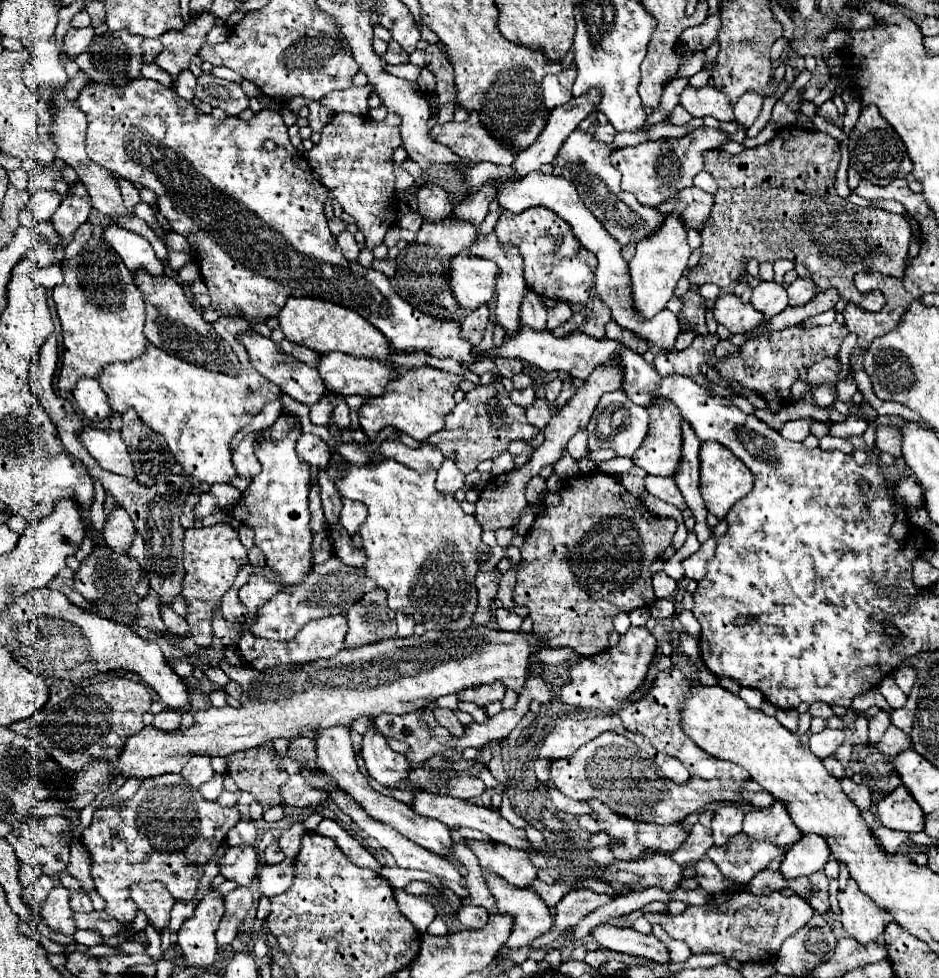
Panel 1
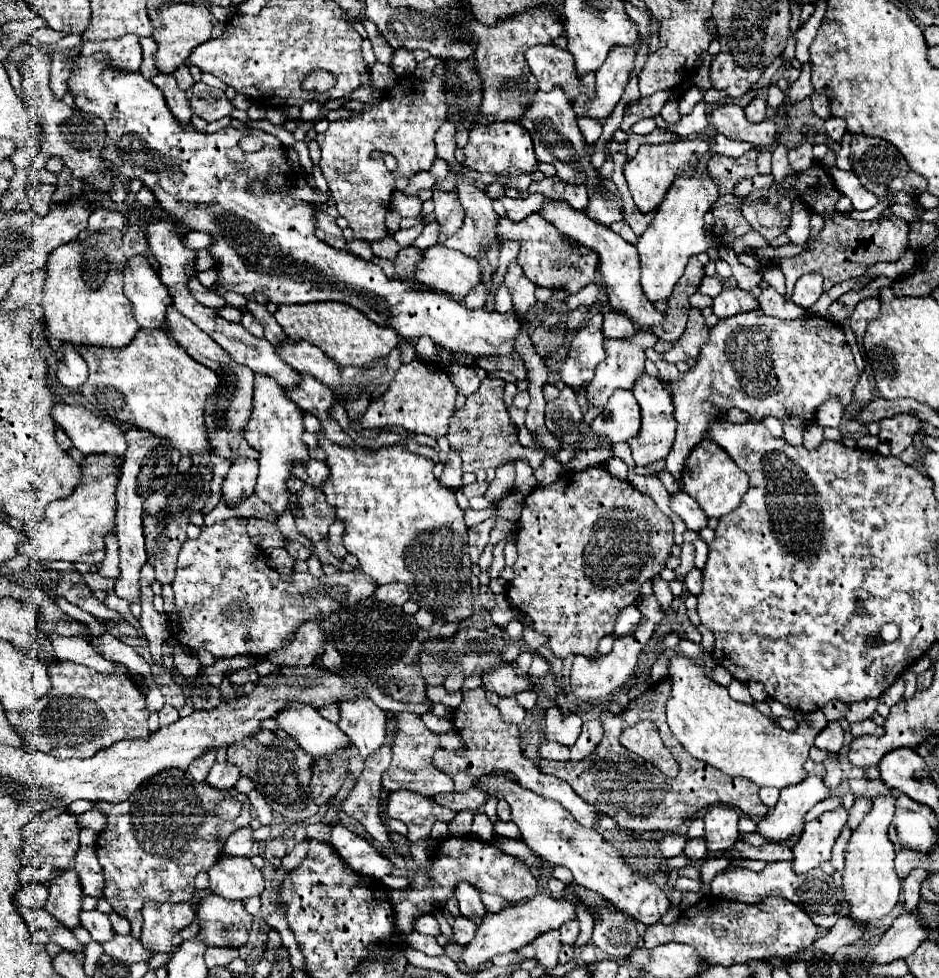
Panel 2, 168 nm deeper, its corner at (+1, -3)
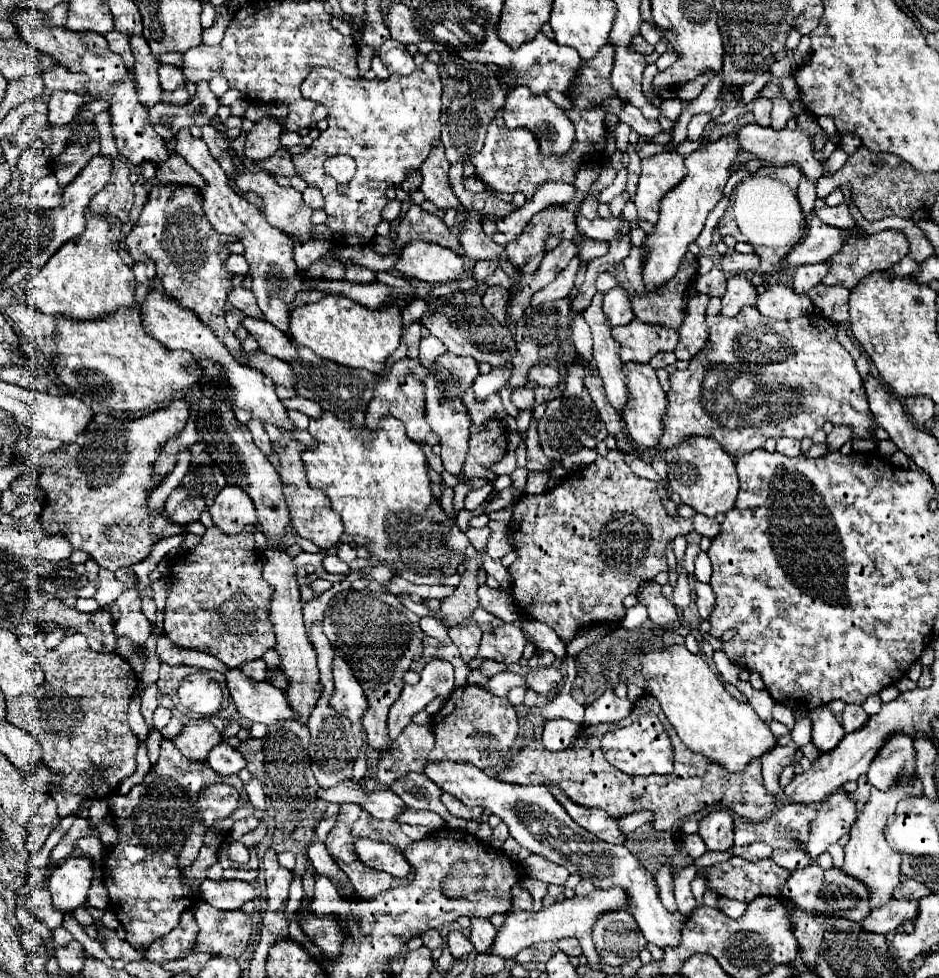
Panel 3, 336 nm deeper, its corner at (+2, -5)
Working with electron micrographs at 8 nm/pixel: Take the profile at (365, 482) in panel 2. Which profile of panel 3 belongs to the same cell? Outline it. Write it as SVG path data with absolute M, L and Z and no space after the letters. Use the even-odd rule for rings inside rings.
M322 409L320 419L310 419L308 433L318 443L316 449L302 453L308 483L330 495L332 509L340 513L346 535L362 535L370 539L370 543L366 545L372 555L372 559L368 559L370 565L390 563L398 569L400 577L412 583L440 583L444 575L456 573L460 565L458 553L464 553L470 541L458 529L458 525L444 515L440 503L434 501L426 473L426 455L420 445L412 443L406 437L402 421L384 417L380 421L380 429L358 429L336 419L334 413Z

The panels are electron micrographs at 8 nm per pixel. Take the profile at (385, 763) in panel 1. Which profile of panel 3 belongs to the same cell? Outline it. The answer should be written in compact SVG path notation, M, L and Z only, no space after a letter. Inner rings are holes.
M334 653L332 677L334 693L330 697L330 707L348 717L352 723L358 723L364 717L364 711L368 709L366 697L358 679L354 677L352 669L348 669L348 663L340 657L340 653Z

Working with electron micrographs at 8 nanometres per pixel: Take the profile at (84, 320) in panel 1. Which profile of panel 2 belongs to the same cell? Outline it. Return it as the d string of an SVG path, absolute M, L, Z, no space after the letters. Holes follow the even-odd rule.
M117 229L95 231L95 233L83 231L73 243L49 255L41 307L45 311L49 345L57 357L63 355L65 343L71 343L75 349L81 347L99 347L99 349L115 349L115 351L125 349L141 329L137 319L133 317L133 307L129 307L129 299L125 299L123 295L121 269L125 267L125 255L121 251L121 243L123 243L123 233Z

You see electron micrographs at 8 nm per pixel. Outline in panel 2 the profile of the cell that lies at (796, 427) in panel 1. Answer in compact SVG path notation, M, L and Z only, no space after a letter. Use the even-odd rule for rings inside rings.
M787 425L783 439L785 439L787 443L801 445L801 441L803 441L803 429L801 429L801 427L793 427L793 425Z

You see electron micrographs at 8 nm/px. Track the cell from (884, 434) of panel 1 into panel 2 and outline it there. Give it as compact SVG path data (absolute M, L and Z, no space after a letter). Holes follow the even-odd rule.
M895 415L889 419L879 421L879 441L891 447L891 455L899 457L911 443L913 437L919 433L919 417L915 415Z

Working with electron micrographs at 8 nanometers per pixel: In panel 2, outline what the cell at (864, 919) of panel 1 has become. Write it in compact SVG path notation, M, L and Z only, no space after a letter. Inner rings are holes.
M899 791L889 795L877 795L873 799L873 809L865 815L859 827L853 831L847 849L845 849L845 869L843 869L843 891L849 903L847 917L857 923L875 923L881 917L887 917L899 901L901 879L895 873L895 845L887 837L887 827L893 819L895 799Z

